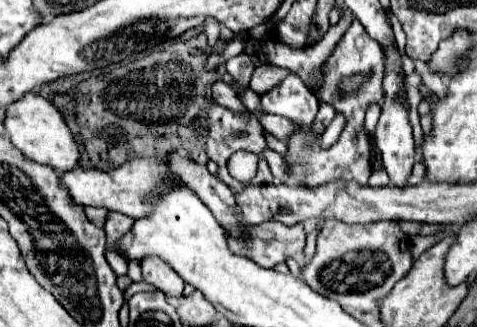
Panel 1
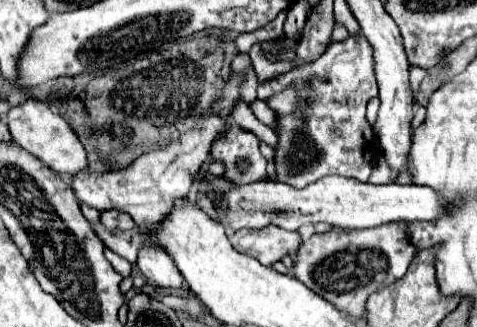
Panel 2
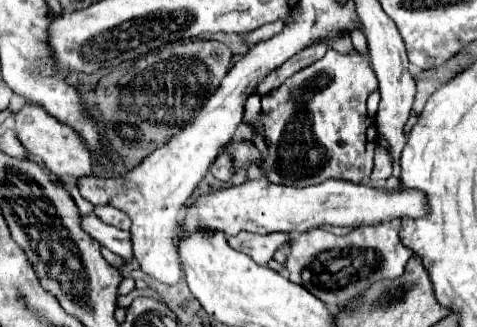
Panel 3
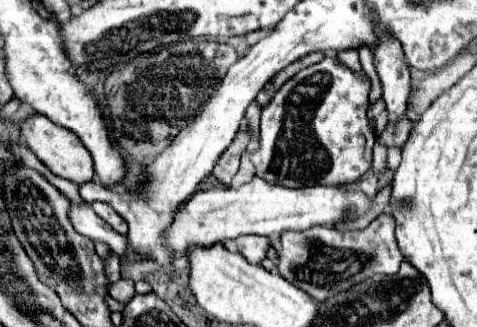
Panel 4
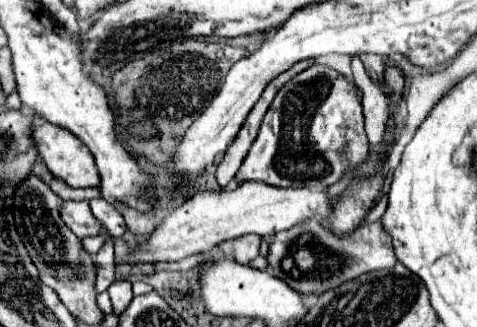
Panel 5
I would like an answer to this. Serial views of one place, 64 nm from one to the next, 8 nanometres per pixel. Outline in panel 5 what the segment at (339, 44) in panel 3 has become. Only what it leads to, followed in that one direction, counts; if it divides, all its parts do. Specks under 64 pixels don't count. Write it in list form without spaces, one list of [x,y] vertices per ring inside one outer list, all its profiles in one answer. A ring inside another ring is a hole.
[[[352,56],[352,74],[354,82],[360,82],[362,92],[362,108],[366,118],[366,134],[374,148],[382,148],[386,122],[388,122],[388,102],[380,88],[370,80],[360,56]]]

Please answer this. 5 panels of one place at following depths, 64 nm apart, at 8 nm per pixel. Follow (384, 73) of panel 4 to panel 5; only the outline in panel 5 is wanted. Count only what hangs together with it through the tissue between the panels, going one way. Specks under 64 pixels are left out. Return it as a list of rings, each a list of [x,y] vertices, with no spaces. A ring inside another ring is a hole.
[[[388,68],[386,70],[386,82],[388,86],[392,88],[394,96],[392,96],[392,102],[398,102],[400,100],[400,92],[402,92],[402,86],[404,86],[404,76],[398,68]]]

